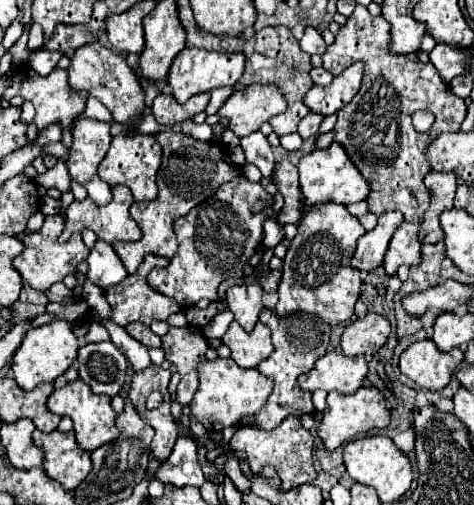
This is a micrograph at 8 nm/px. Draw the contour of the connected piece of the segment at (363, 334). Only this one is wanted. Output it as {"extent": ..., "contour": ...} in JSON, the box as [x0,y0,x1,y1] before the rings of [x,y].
{"extent":[342,314,390,356],"contour":[[[366,314],[364,318],[358,318],[350,322],[342,334],[342,352],[346,356],[358,356],[376,354],[386,338],[390,334],[390,322],[380,314]]]}

